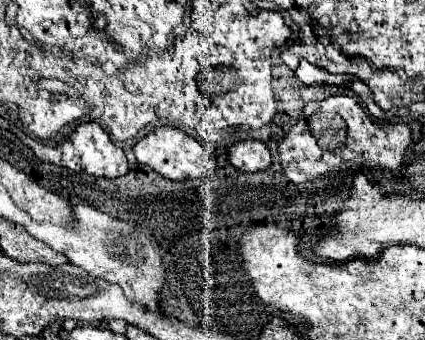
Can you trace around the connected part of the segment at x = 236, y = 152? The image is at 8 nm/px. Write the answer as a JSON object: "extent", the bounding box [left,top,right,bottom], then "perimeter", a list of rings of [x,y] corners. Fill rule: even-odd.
{"extent":[227,139,271,173],"perimeter":[[[245,139],[231,145],[227,151],[227,157],[235,169],[247,171],[247,173],[263,171],[271,165],[271,155],[267,145],[257,139]]]}

